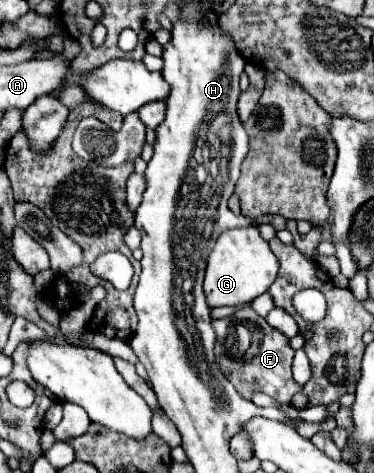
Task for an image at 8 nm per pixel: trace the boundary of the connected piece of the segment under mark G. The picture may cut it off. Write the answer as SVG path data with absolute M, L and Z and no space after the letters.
M255 227L229 229L219 235L205 271L205 297L209 307L239 307L251 303L265 293L277 277L277 257L271 253L269 243L259 235Z

